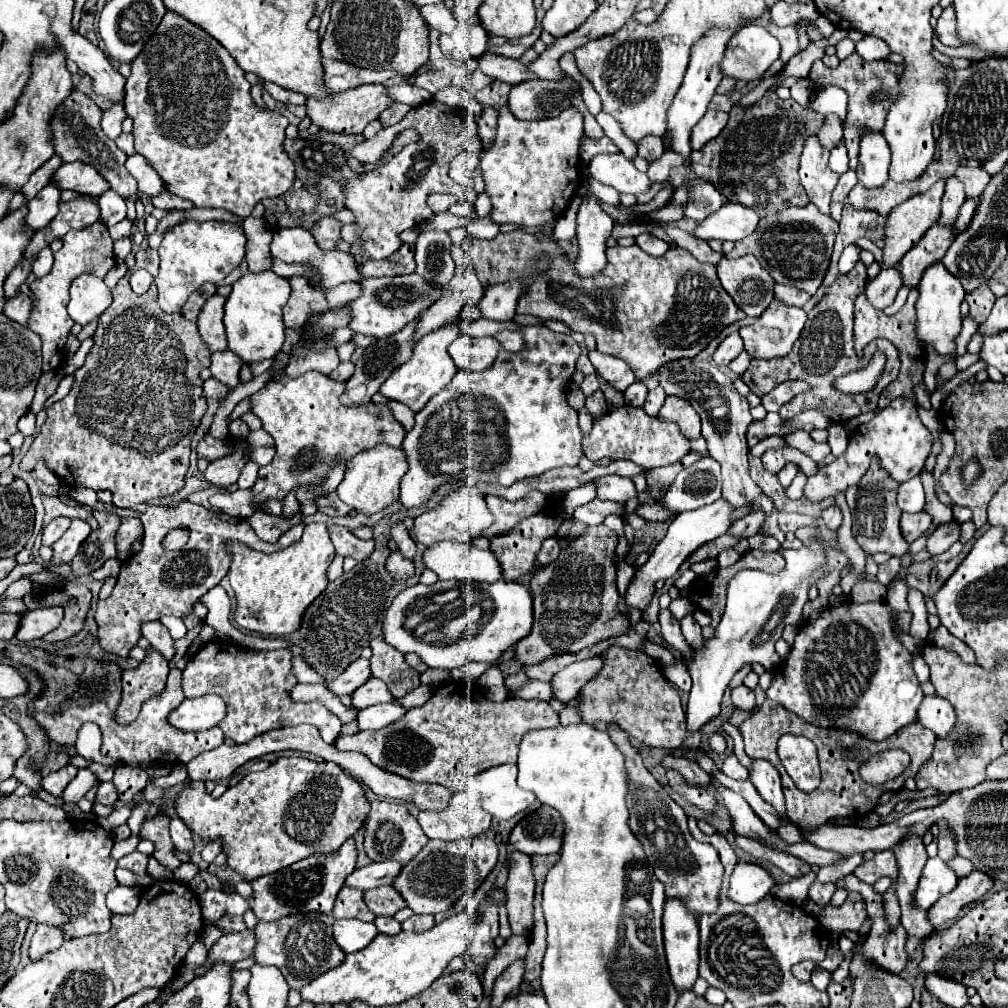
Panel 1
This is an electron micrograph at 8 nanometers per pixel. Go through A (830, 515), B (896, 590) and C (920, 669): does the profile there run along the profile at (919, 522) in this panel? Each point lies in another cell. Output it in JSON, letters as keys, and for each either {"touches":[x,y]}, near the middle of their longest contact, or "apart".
{"A":"apart","B":"apart","C":"apart"}

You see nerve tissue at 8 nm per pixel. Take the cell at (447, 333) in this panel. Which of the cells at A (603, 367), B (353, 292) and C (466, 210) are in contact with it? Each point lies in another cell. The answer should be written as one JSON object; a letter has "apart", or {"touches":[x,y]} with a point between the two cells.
{"A":"apart","B":"apart","C":"apart"}

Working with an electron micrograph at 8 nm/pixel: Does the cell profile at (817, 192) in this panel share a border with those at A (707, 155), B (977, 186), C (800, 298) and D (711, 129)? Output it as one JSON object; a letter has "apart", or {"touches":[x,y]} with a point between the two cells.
{"A":{"touches":[798,167]},"B":"apart","C":"apart","D":"apart"}

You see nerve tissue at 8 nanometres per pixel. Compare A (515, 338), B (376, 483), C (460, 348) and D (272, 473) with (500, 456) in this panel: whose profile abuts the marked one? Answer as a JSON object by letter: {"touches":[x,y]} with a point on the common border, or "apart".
{"A":{"touches":[523,349]},"B":{"touches":[405,473]},"C":{"touches":[484,368]},"D":{"touches":[403,440]}}

